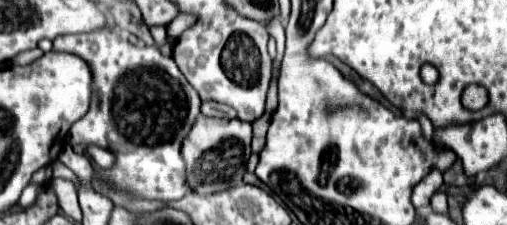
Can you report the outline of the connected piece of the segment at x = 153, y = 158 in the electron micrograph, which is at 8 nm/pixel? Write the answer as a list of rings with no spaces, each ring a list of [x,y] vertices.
[[[104,28],[90,34],[78,34],[78,36],[58,36],[52,42],[54,52],[68,52],[74,56],[80,56],[92,72],[92,98],[88,112],[76,120],[70,128],[70,144],[96,144],[104,150],[110,150],[116,158],[114,166],[104,170],[98,168],[100,178],[106,180],[114,188],[122,188],[124,192],[130,192],[130,196],[144,198],[144,200],[162,200],[164,204],[172,200],[180,200],[188,188],[184,182],[184,164],[180,146],[186,138],[186,132],[190,132],[194,120],[200,116],[200,100],[194,88],[188,84],[184,74],[178,70],[176,62],[170,56],[162,56],[156,46],[134,46],[130,42],[124,42],[116,36],[114,28]]]

